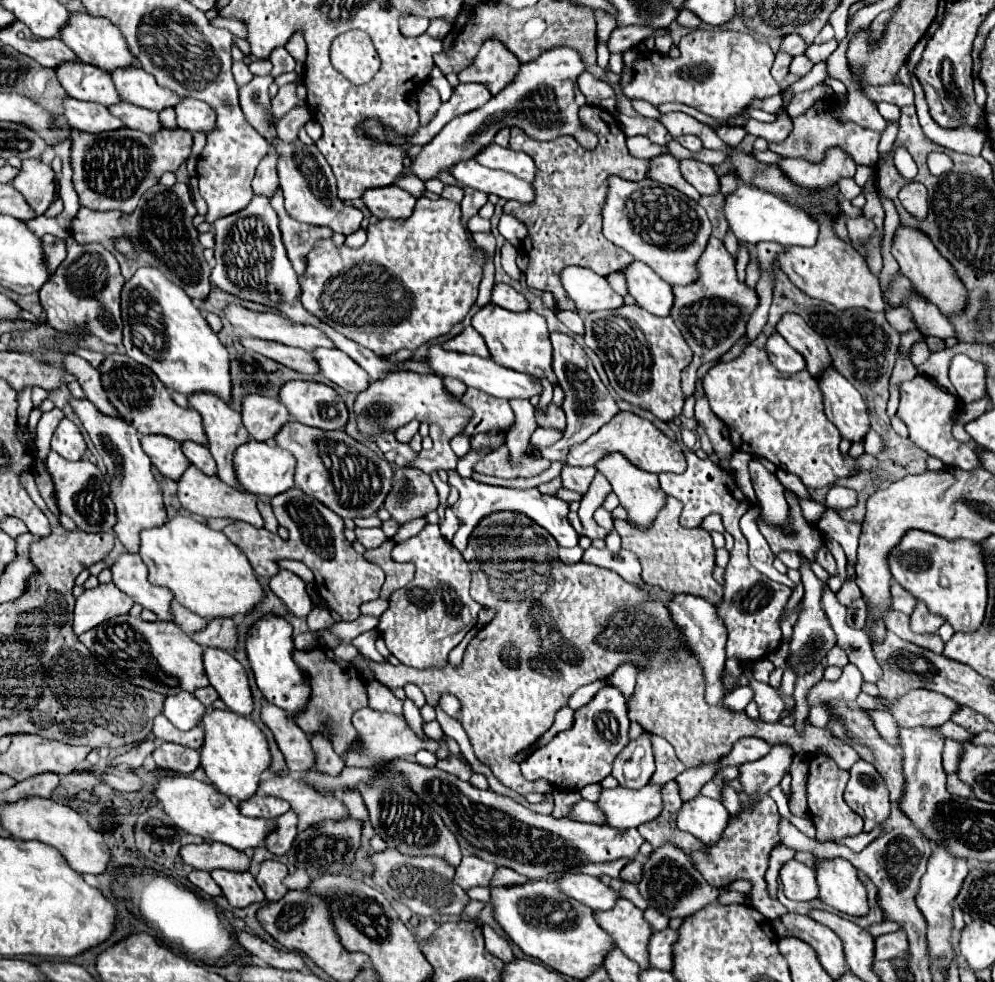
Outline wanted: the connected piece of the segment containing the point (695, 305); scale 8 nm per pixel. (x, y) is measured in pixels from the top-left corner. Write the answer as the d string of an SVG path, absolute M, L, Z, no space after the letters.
M709 238L709 244L699 258L697 264L699 280L691 286L673 286L673 294L677 296L677 302L673 304L671 318L681 330L685 342L693 350L691 364L683 370L681 378L681 390L683 396L689 398L695 394L695 380L697 380L697 368L705 362L711 362L725 352L731 350L731 346L745 334L745 326L753 314L753 310L759 306L759 296L753 288L737 280L735 274L735 258L725 250L723 242L719 238Z

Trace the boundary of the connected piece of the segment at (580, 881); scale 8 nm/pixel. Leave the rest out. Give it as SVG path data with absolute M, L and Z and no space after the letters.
M567 874L557 884L567 896L573 896L575 900L593 910L609 910L621 898L613 888L609 888L599 878L593 876Z

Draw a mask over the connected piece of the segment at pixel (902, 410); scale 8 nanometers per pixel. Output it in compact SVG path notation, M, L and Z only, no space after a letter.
M915 376L911 382L901 384L901 402L899 402L897 416L909 426L909 438L921 450L925 450L929 456L939 458L945 466L961 468L961 470L973 470L979 466L975 450L969 444L955 440L951 434L957 410L959 410L959 398L945 392L931 378Z

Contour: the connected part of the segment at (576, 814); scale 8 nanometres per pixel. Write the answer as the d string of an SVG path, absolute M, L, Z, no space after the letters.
M581 800L579 804L573 806L569 818L573 820L579 820L579 822L593 822L593 824L605 824L605 816L601 816L601 810L597 808L597 804L593 802L587 802L587 800Z

